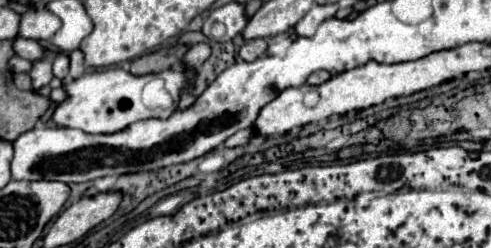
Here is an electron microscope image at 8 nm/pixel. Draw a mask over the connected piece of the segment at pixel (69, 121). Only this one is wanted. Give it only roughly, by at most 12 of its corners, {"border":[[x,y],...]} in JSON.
{"border":[[120,67],[64,83],[56,127],[118,133],[150,111],[142,87],[152,75]]}

